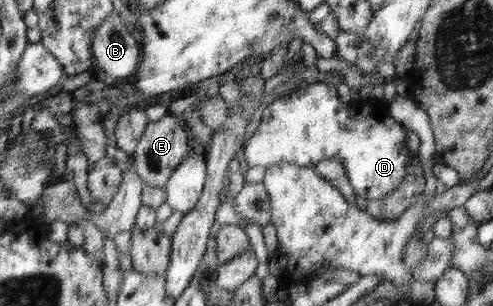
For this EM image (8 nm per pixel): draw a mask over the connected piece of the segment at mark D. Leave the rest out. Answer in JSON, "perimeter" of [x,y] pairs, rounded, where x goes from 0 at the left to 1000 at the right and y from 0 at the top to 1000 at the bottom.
{"perimeter":[[[635,268],[604,284],[586,314],[570,314],[533,363],[521,425],[493,487],[505,542],[538,552],[588,536],[637,549],[655,523],[686,523],[724,637],[769,650],[797,627],[838,533],[838,500],[822,480],[822,422],[785,363],[779,324],[757,317],[696,337],[682,284]]]}

